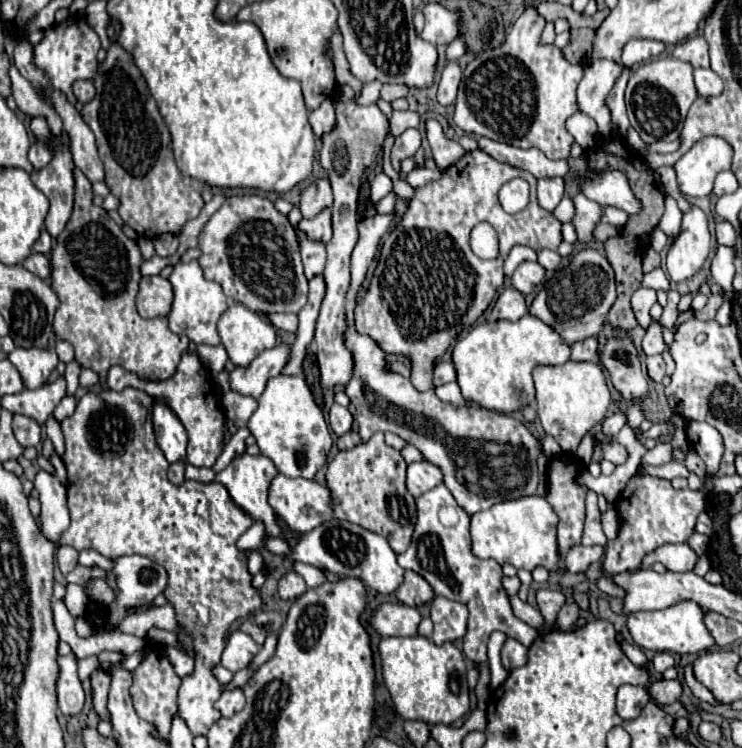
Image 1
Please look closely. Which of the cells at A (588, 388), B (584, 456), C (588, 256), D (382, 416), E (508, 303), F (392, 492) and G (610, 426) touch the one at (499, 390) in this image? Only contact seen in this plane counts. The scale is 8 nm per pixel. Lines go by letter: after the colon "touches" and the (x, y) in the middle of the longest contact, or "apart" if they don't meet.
A: touches (532, 375)
B: apart
C: touches (551, 327)
D: touches (489, 409)
E: touches (507, 319)
F: apart
G: apart

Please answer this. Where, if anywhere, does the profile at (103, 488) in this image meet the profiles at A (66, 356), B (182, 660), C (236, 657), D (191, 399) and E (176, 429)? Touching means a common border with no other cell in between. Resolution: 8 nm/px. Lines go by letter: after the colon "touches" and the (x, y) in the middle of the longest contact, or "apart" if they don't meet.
A: apart
B: touches (193, 668)
C: touches (223, 649)
D: touches (130, 387)
E: touches (154, 433)

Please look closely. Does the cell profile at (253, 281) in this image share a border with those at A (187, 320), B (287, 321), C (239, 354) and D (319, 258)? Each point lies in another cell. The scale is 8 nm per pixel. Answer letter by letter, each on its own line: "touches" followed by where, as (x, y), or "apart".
A: touches (212, 280)
B: touches (279, 312)
C: touches (246, 307)
D: touches (300, 257)

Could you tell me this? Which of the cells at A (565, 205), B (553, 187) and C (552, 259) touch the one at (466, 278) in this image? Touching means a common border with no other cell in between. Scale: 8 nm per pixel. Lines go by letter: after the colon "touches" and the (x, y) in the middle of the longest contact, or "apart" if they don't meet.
A: touches (555, 218)
B: touches (537, 199)
C: touches (547, 249)

